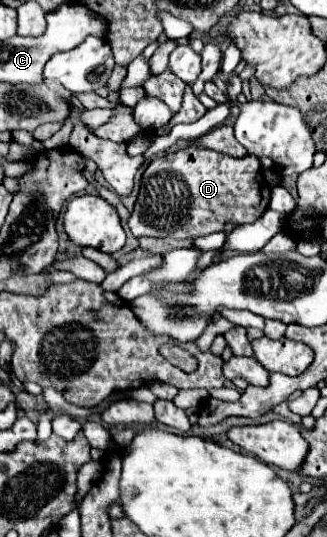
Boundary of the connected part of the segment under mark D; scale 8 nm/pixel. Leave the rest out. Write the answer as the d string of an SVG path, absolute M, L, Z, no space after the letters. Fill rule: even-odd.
M185 147L147 165L129 227L135 237L201 237L223 231L227 223L257 221L265 213L267 203L269 185L255 155L235 159L215 151Z

